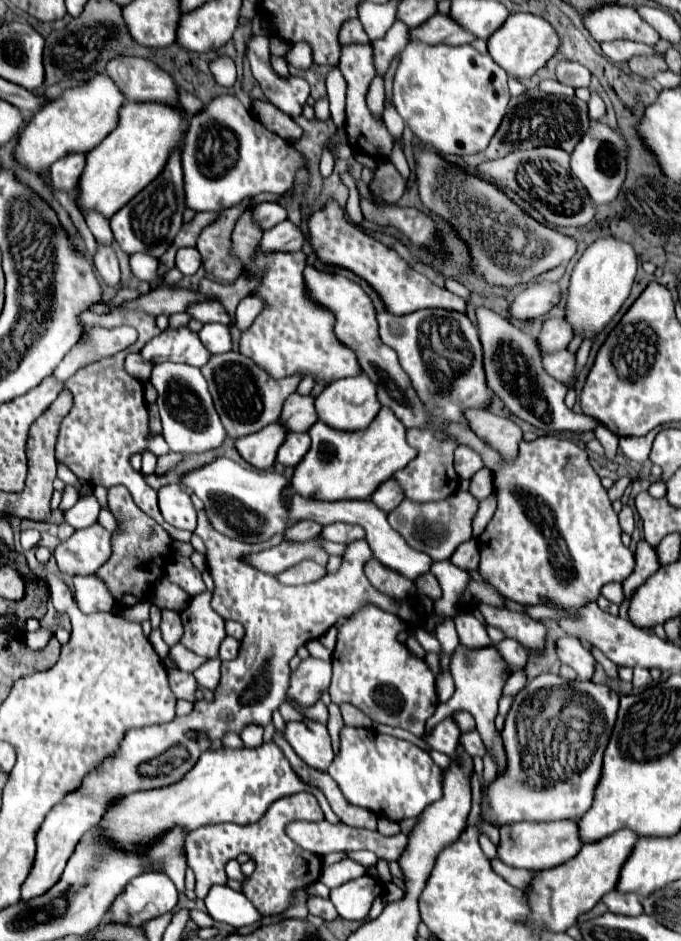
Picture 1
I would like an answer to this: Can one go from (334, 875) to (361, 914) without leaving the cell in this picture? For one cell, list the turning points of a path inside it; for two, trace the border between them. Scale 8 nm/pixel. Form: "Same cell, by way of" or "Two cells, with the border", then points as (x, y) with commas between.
Two cells, with the border (331, 889), (337, 888), (337, 886), (341, 886), (341, 884), (349, 882), (349, 880), (360, 878), (361, 876), (364, 876), (366, 873)

